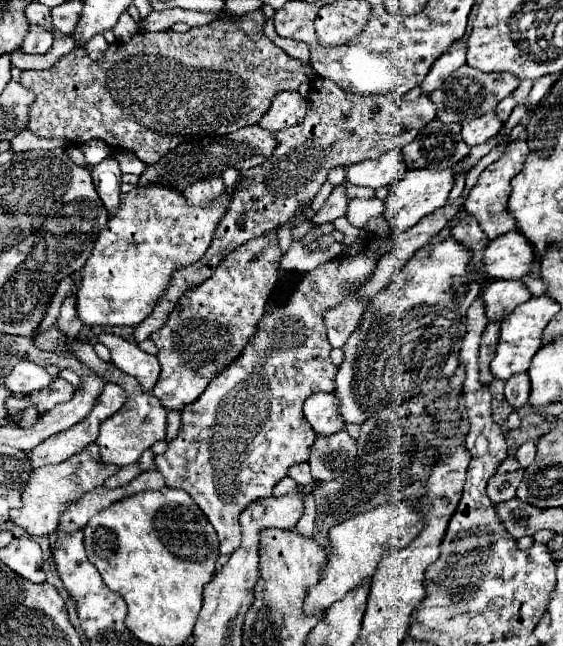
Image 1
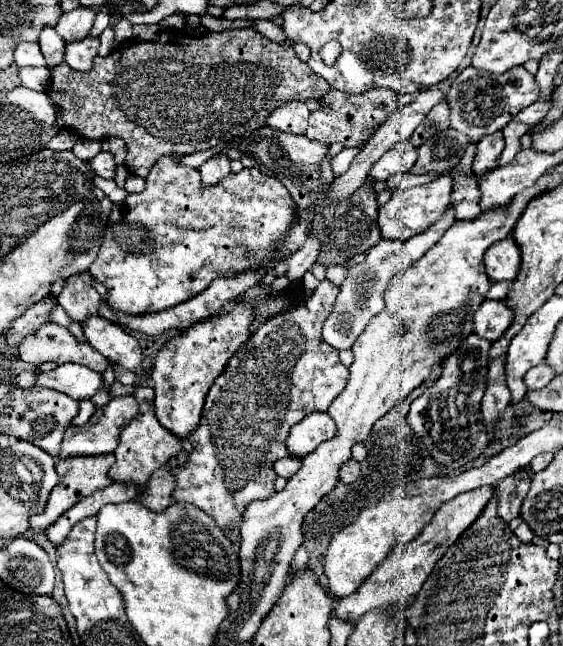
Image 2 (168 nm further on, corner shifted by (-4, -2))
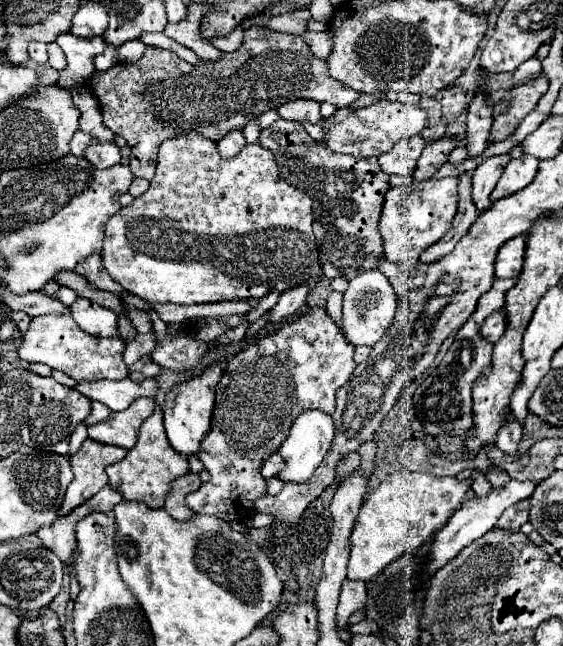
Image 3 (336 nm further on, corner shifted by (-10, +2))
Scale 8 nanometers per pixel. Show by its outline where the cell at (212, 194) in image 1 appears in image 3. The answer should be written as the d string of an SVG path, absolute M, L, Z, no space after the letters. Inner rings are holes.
M232 130L218 142L218 152L222 158L234 158L246 146L242 130Z

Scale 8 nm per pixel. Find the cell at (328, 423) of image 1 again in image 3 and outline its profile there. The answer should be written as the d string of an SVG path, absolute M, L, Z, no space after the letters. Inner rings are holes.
M306 410L302 412L290 432L288 432L288 438L284 440L284 444L280 446L278 454L286 460L286 466L282 468L282 472L278 474L284 482L306 482L314 470L320 466L320 462L324 460L326 452L330 450L330 444L334 440L334 422L332 422L332 416L320 412L320 410Z

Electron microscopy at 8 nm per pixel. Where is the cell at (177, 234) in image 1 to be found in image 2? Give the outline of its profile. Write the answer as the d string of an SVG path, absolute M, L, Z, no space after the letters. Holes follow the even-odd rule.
M166 154L152 166L144 192L128 194L122 204L112 208L106 236L90 266L90 274L110 290L106 302L112 308L126 314L158 312L194 298L206 290L214 278L232 278L248 270L264 268L266 262L276 258L276 248L294 220L296 204L290 192L280 180L262 174L258 168L242 168L216 186L202 186L200 170L180 164L174 154Z

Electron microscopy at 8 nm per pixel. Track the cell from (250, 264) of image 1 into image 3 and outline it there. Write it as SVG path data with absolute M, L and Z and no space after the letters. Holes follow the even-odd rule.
M224 354L220 356L218 362L210 364L206 370L202 370L202 374L174 384L168 392L166 392L166 400L164 400L164 426L166 426L166 434L170 444L174 446L174 450L178 450L180 454L196 454L200 448L202 438L208 434L210 430L210 416L212 416L212 408L214 408L214 388L222 378L222 368L224 368Z

